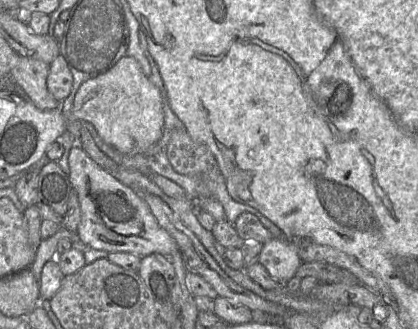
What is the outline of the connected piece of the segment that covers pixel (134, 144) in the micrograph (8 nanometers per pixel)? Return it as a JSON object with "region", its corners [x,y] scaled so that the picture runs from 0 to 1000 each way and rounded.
{"region":[[[294,170],[251,222],[196,252],[179,289],[172,343],[218,374],[251,435],[301,471],[347,459],[390,407],[383,277],[344,225],[333,188],[311,170]]]}

